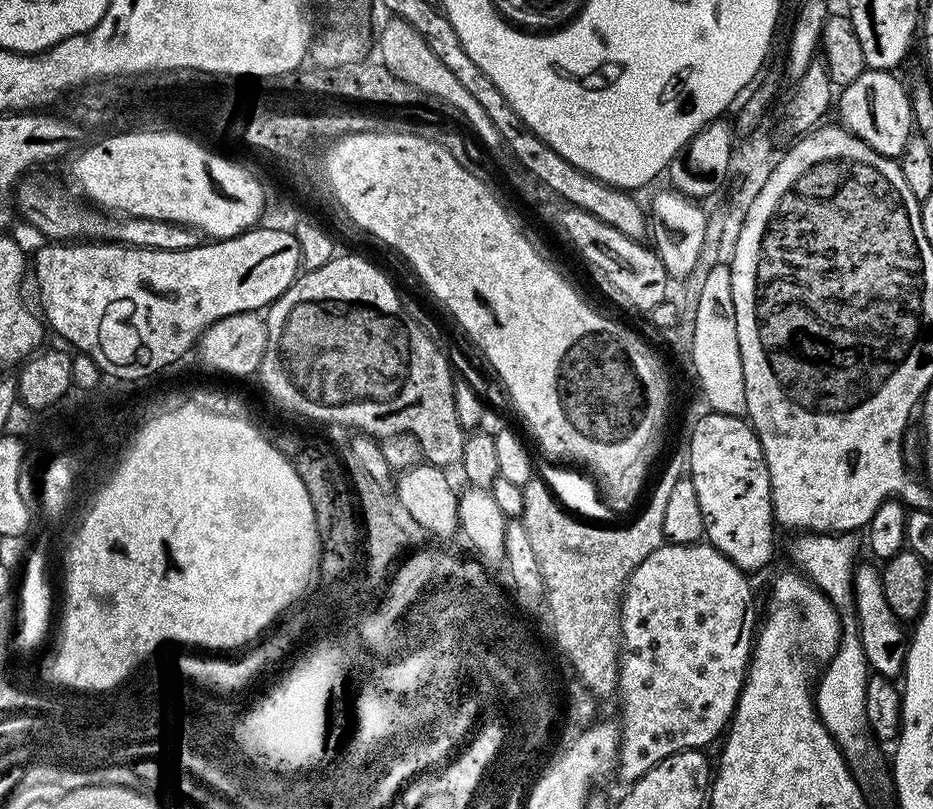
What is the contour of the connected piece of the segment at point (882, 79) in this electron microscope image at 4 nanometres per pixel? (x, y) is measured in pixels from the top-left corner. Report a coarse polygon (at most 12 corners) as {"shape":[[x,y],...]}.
{"shape":[[865,71],[836,100],[839,125],[884,157],[913,135],[893,71]]}

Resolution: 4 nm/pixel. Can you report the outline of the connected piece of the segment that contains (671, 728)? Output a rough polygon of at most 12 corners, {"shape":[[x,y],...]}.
{"shape":[[663,543],[620,602],[615,771],[727,729],[749,577]]}

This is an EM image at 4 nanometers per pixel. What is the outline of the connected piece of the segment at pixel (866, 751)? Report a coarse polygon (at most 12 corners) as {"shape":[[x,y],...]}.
{"shape":[[800,534],[792,560],[836,605],[840,641],[816,712],[853,769],[872,768],[870,669],[852,594],[852,534]]}

